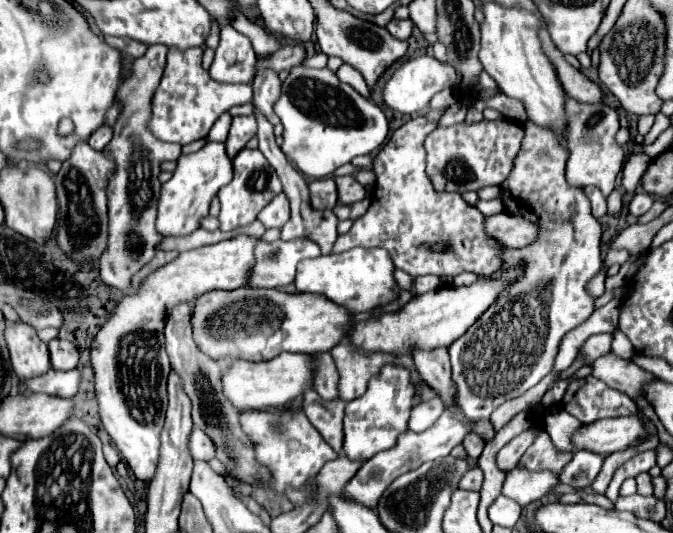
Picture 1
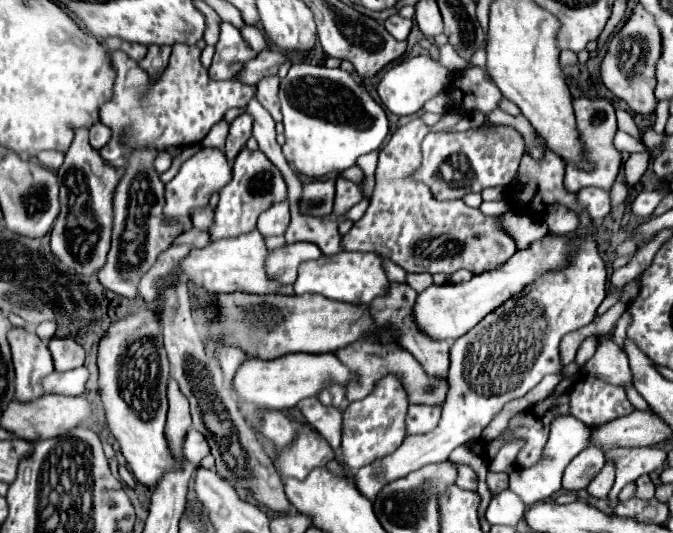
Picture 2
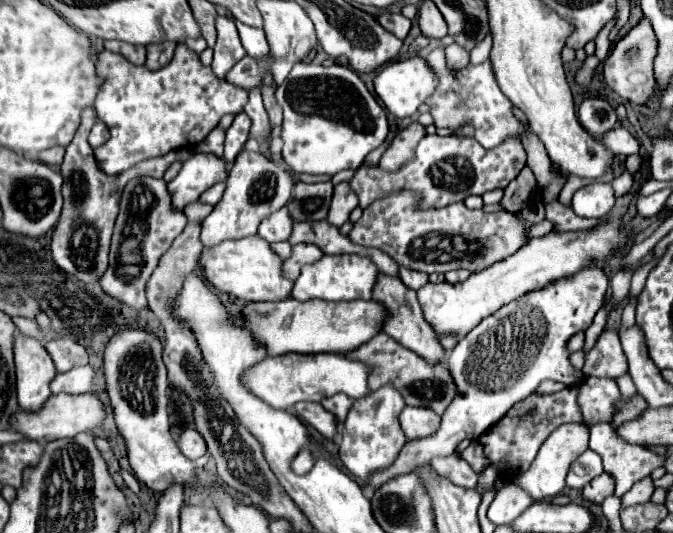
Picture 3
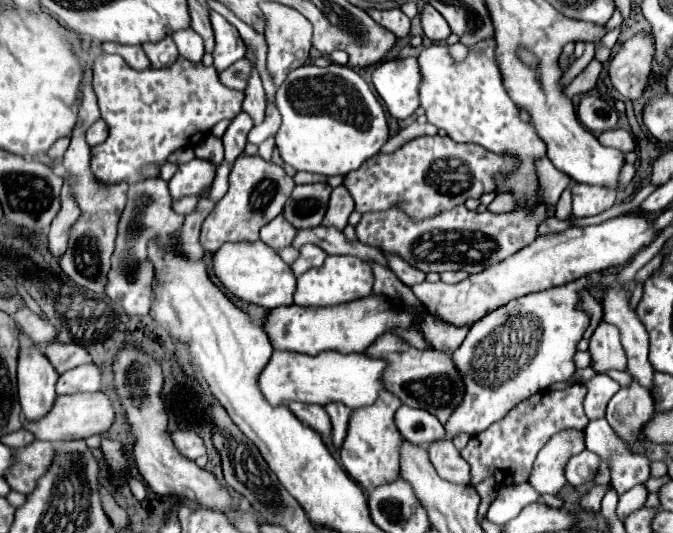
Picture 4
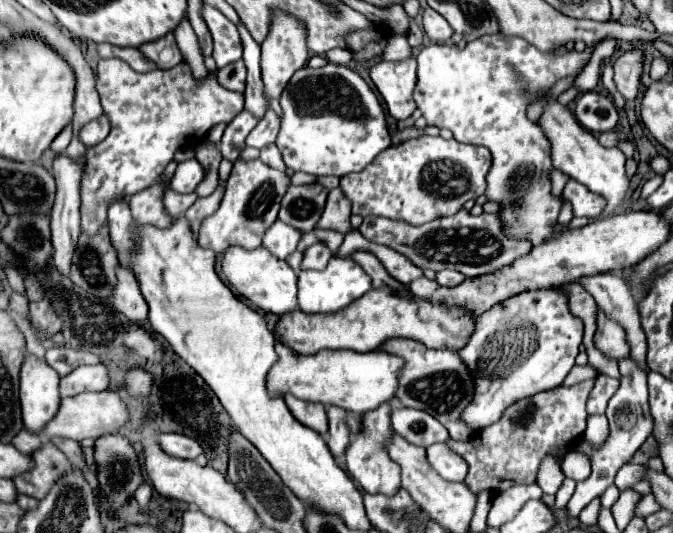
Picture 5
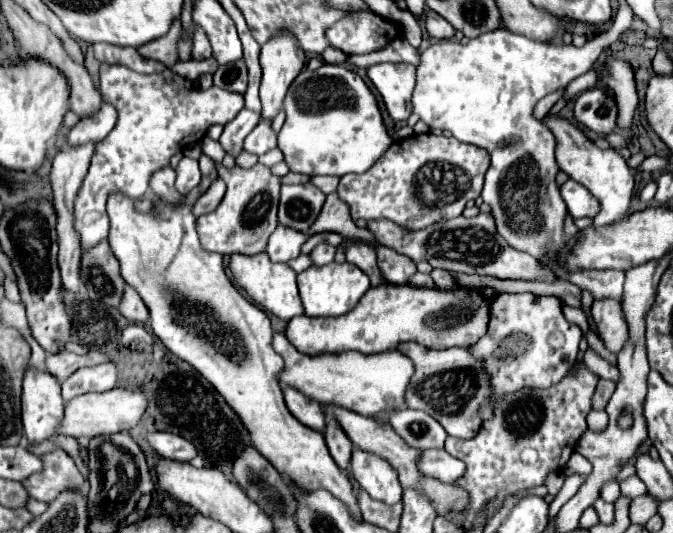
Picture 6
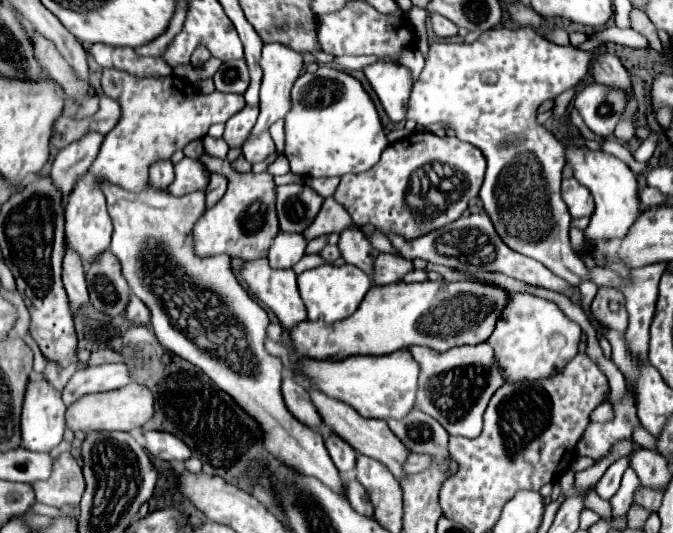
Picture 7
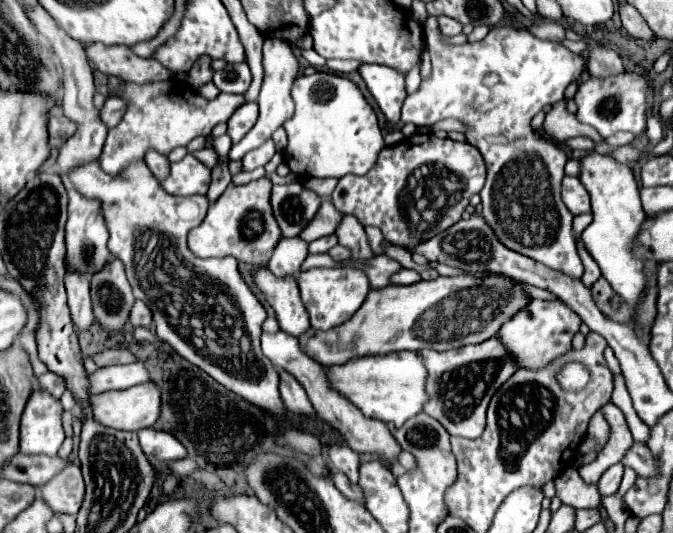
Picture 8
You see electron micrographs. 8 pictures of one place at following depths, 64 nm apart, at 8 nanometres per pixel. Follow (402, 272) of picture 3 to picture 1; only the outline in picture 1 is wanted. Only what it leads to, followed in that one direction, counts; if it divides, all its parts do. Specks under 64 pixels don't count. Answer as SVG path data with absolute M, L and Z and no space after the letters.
M418 276L414 278L414 294L422 294L440 286L438 276Z

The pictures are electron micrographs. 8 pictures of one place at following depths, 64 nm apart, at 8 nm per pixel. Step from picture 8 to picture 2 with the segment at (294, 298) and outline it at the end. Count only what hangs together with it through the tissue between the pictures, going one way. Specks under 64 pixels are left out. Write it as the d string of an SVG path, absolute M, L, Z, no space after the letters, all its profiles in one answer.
M258 230L238 236L212 242L200 250L190 252L190 256L182 262L188 282L196 284L208 292L248 292L248 294L278 294L282 284L272 280L266 272L268 248Z

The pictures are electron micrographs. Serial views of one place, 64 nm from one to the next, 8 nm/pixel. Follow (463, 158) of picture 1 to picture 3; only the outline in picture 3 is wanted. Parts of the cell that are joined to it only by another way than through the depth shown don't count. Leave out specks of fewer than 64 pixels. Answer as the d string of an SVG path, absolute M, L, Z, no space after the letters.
M424 136L414 152L414 158L400 166L394 172L386 172L384 168L362 164L354 176L350 178L350 188L356 192L360 200L360 208L368 208L376 200L390 196L392 192L410 190L420 196L418 208L444 208L454 202L462 202L468 196L482 196L484 192L506 188L526 166L526 152L518 140L506 140L498 148L486 150L476 140L458 138L458 136Z

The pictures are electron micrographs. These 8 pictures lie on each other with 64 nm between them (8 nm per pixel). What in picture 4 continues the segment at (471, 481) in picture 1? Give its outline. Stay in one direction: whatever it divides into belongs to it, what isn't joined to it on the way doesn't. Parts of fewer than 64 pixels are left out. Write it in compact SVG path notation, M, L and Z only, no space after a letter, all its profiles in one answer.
M440 440L428 448L430 462L434 464L436 472L454 484L470 484L470 468L468 462L462 460L460 452L454 448L450 440Z

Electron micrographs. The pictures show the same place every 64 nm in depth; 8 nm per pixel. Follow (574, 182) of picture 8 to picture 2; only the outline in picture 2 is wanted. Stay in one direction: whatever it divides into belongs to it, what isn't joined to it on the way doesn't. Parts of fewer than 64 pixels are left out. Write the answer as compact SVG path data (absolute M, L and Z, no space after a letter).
M582 188L580 192L576 192L576 202L580 206L582 212L586 212L592 220L602 218L610 212L612 202L610 202L610 192L604 188Z

